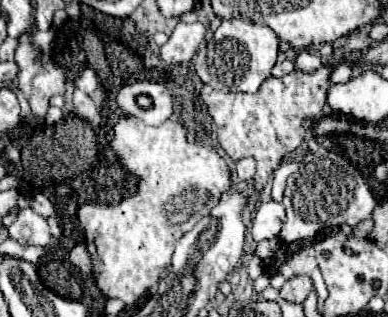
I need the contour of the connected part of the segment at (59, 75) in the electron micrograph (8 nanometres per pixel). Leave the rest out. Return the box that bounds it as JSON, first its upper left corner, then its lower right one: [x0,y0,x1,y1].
[16,32,66,118]

